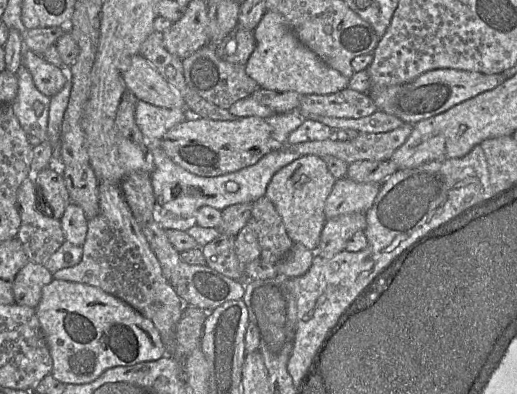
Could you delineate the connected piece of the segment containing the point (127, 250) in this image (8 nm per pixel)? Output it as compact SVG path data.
M99 182L99 212L88 220L82 259L72 267L53 274L53 279L95 286L125 301L150 319L166 349L174 345L175 328L184 302L162 273L161 265L127 205L118 184Z

